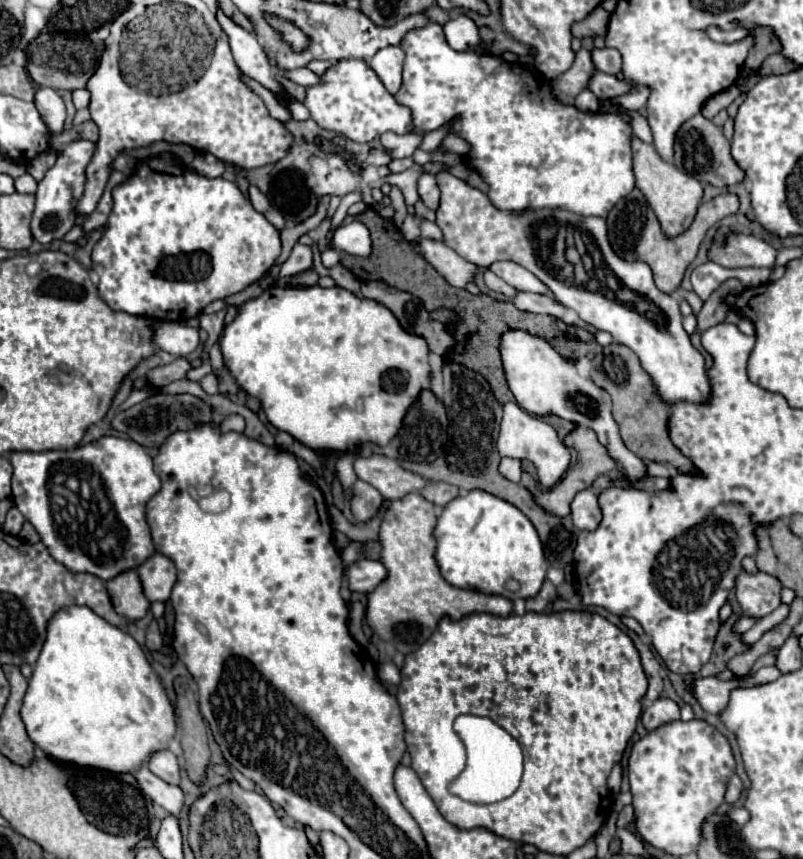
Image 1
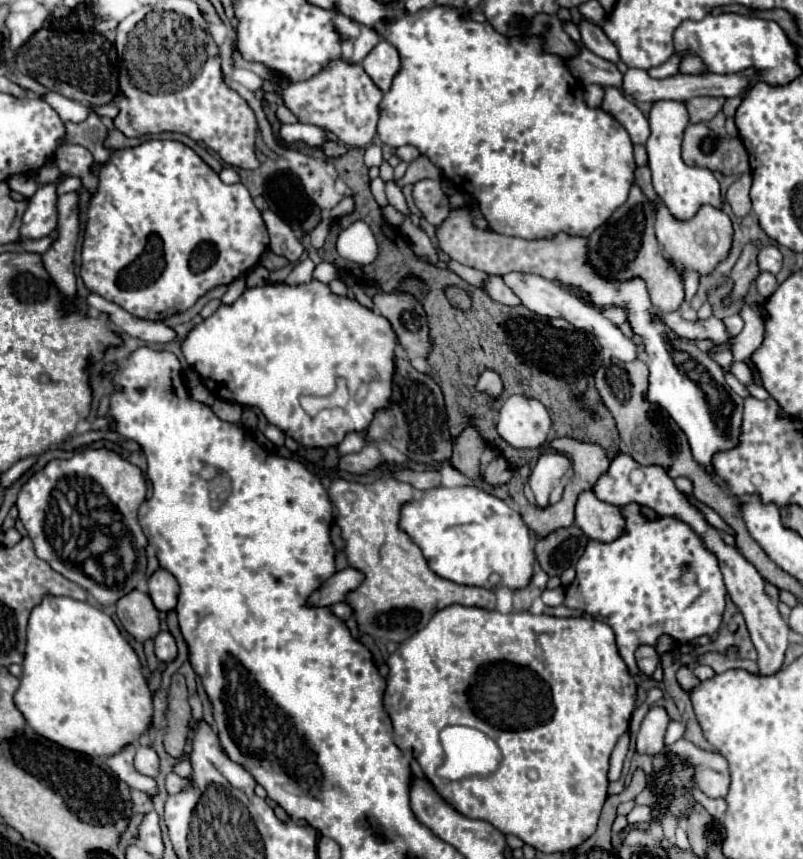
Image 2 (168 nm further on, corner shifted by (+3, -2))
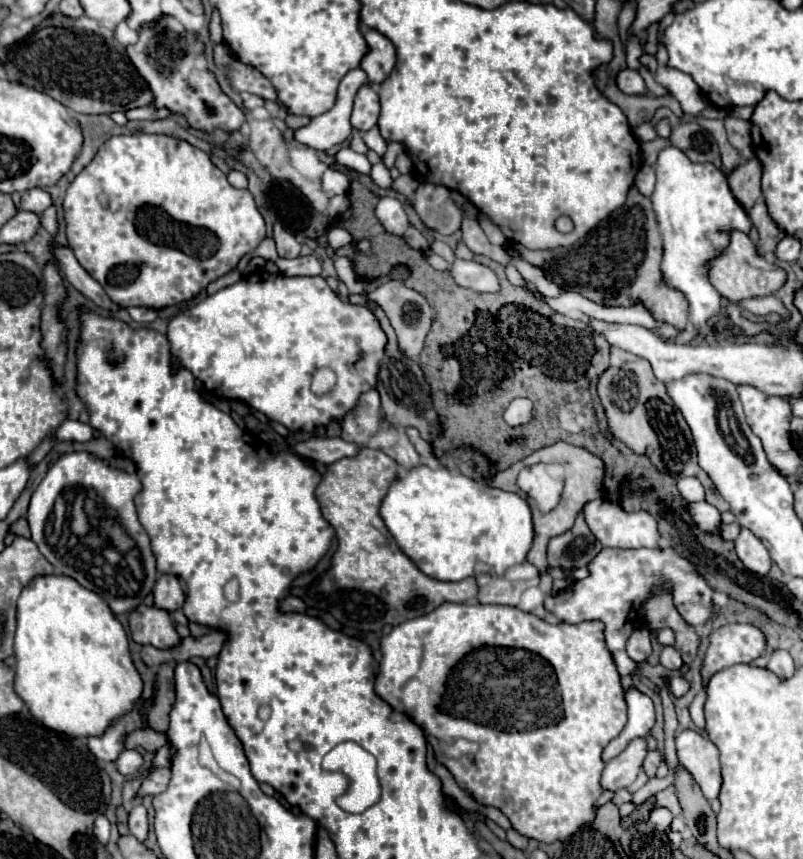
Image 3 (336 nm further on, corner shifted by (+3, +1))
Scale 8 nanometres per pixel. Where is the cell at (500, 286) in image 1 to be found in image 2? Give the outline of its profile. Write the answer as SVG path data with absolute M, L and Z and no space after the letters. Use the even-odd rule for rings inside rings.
M452 259L448 261L448 269L450 269L450 271L454 271L456 275L460 275L466 283L470 283L470 285L474 285L474 287L476 287L476 285L480 287L480 285L482 285L482 281L486 279L486 275L484 275L484 273L480 273L478 269L472 269L472 267L460 265L458 261L452 261Z

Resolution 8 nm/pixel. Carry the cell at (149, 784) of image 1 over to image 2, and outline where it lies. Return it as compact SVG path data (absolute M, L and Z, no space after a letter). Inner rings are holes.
M130 743L126 745L120 753L114 753L112 757L104 757L104 763L124 781L128 783L132 789L138 789L138 791L144 791L148 795L154 795L156 793L156 781L152 777L146 777L146 775L140 775L134 765L132 765L132 759L134 759L134 753L136 753L136 743Z

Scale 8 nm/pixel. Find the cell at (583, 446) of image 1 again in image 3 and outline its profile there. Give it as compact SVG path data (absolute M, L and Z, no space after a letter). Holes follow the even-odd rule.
M556 442L552 446L544 446L536 452L532 452L530 456L526 456L524 460L516 462L514 466L510 466L508 470L502 470L498 472L492 480L490 480L490 486L494 488L500 488L500 490L506 490L506 492L514 492L518 496L522 496L522 490L516 486L516 476L518 472L524 468L524 466L530 466L530 464L536 464L536 462L562 462L566 464L568 468L568 476L566 476L566 486L564 486L564 492L562 492L562 498L560 498L560 504L548 512L548 514L542 514L538 510L532 510L534 512L534 544L528 552L528 562L532 562L540 574L542 574L542 582L540 582L540 588L548 594L550 588L552 588L552 576L546 574L546 546L548 546L548 540L556 534L562 534L564 530L570 530L572 528L572 522L576 520L576 514L582 510L584 502L588 500L596 500L602 496L602 482L604 482L604 462L592 454L590 450L586 448L578 448L578 446L572 446L568 442Z

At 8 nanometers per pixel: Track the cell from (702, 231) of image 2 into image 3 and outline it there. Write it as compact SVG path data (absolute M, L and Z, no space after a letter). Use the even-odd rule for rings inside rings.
M732 230L730 232L730 242L728 246L714 256L712 260L708 260L708 280L712 282L712 286L730 302L738 302L742 298L754 298L754 296L768 296L772 292L776 292L784 280L786 280L786 272L782 268L778 268L772 260L768 258L760 258L756 254L756 246L754 242L740 230Z

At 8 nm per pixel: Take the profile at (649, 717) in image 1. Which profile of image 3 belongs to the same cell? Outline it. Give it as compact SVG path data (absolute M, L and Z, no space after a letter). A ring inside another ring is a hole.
M634 738L620 756L616 756L612 762L606 762L606 768L602 772L602 788L620 790L630 786L636 780L646 754L646 738Z

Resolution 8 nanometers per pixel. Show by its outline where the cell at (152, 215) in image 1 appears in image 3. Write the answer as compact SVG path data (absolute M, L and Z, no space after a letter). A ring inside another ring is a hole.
M128 134L128 136L114 136L114 138L106 140L100 146L94 160L74 178L74 182L66 190L64 216L66 216L66 222L70 224L66 228L66 236L68 236L70 248L74 250L80 266L82 266L82 202L84 202L84 270L88 270L88 274L92 274L92 278L96 278L100 282L104 292L122 308L144 306L144 308L160 310L160 308L166 308L166 306L176 306L176 304L182 304L186 300L192 300L210 282L214 282L216 278L232 272L236 268L236 264L240 262L240 258L250 254L252 250L256 250L256 246L266 238L266 222L264 222L262 214L258 212L258 208L254 204L254 198L248 190L238 190L238 188L230 186L228 180L226 180L226 174L210 162L210 156L204 150L200 150L200 148L196 148L196 146L192 146L184 140L170 138L170 136L160 136L160 134Z

